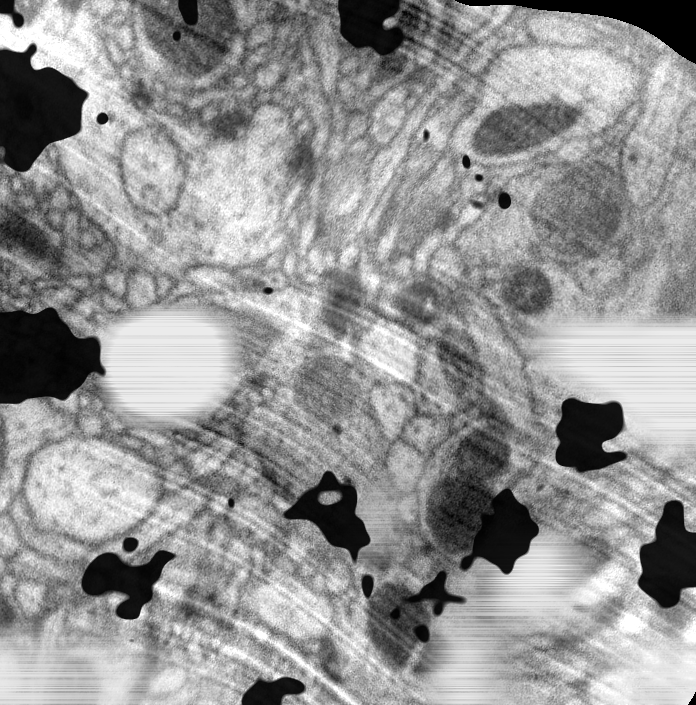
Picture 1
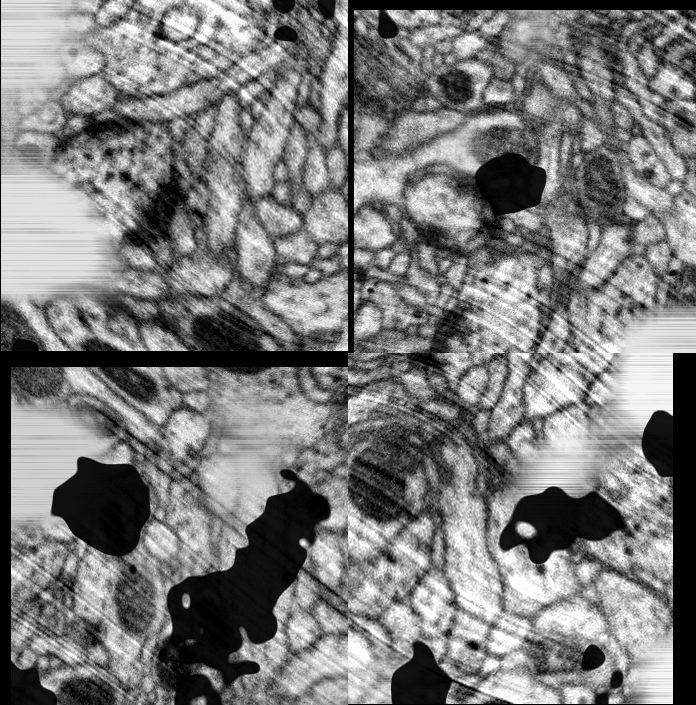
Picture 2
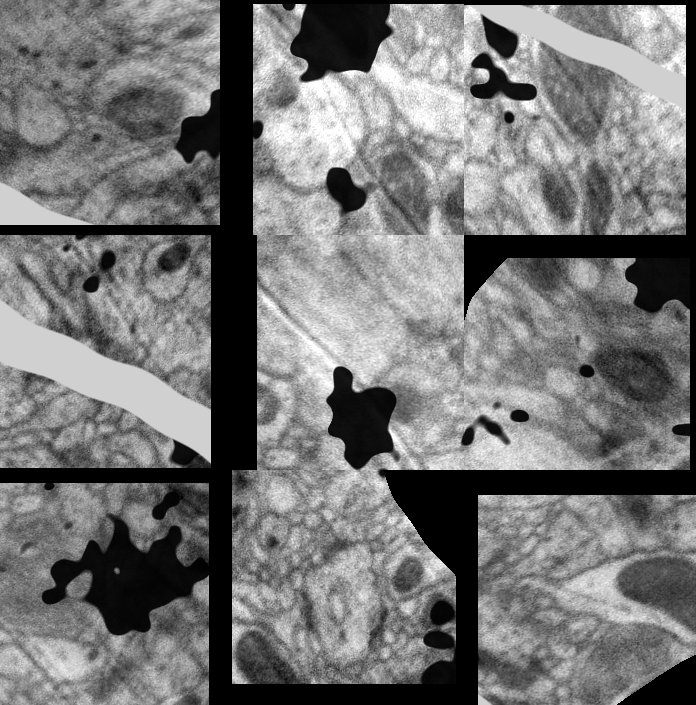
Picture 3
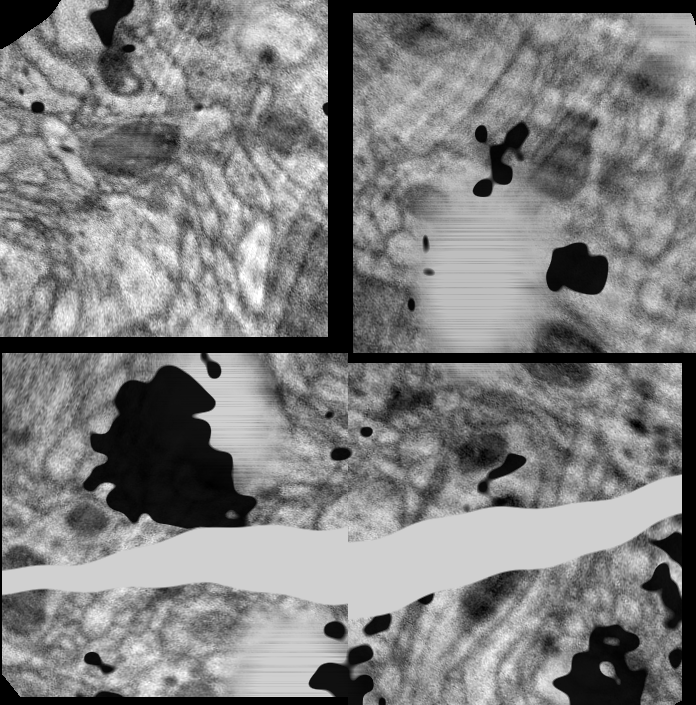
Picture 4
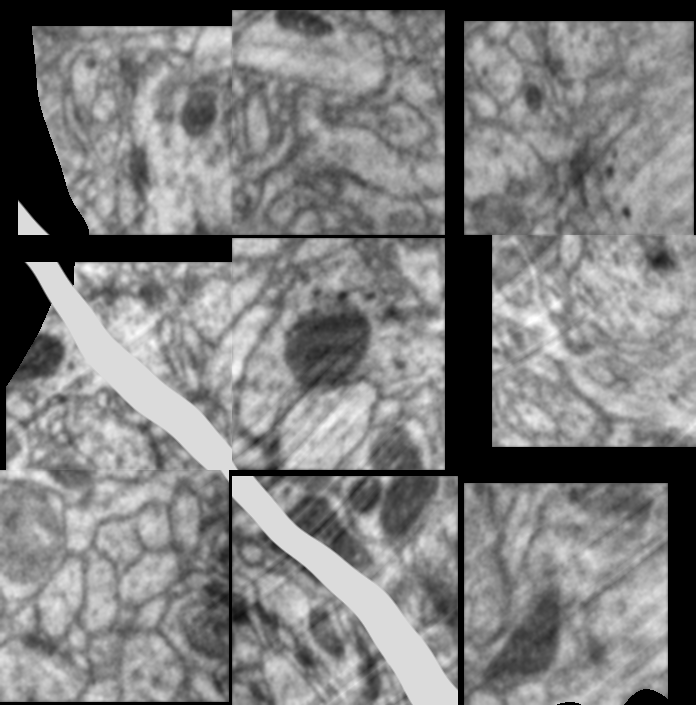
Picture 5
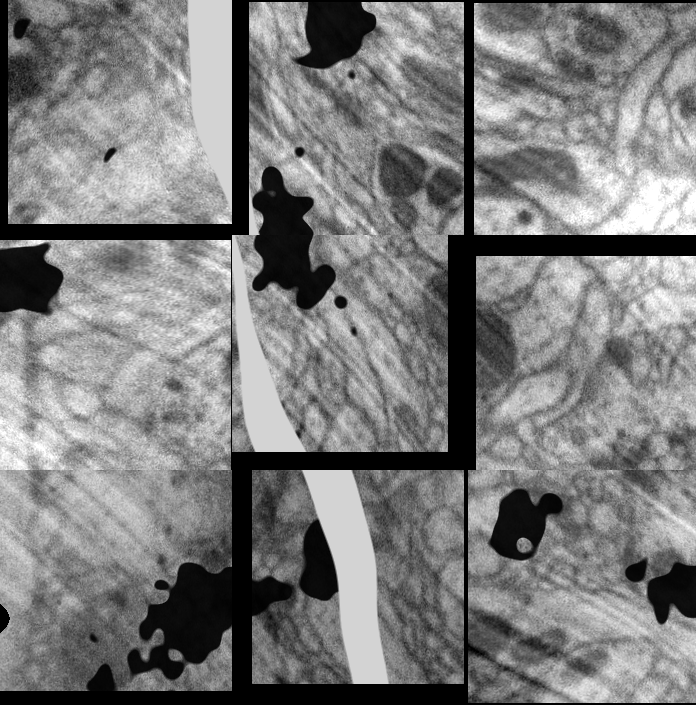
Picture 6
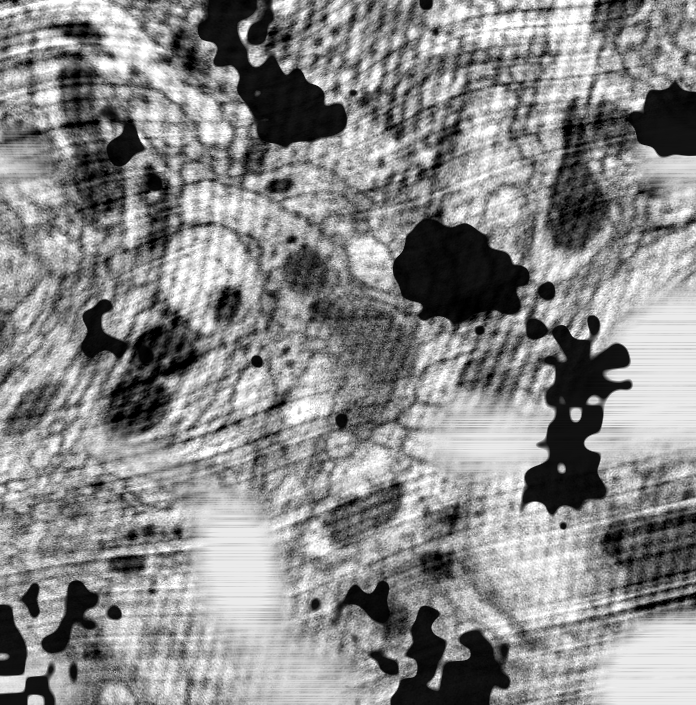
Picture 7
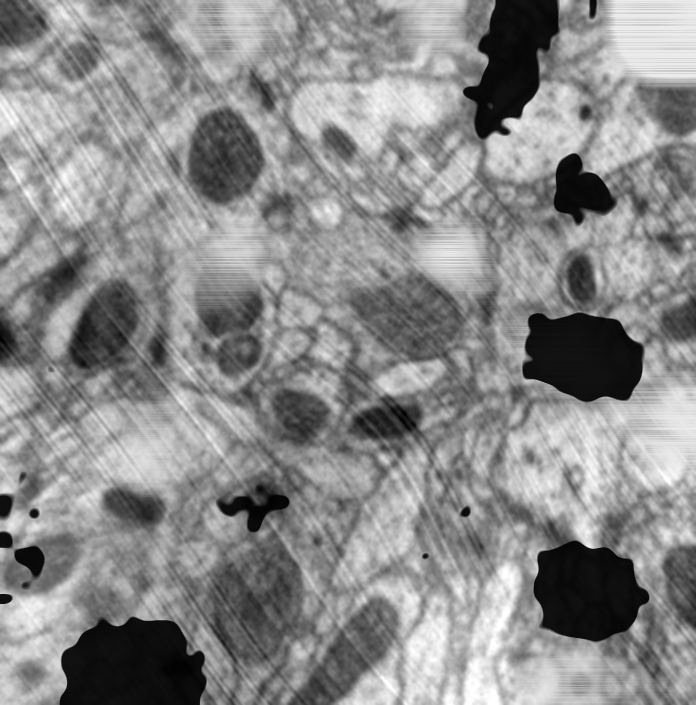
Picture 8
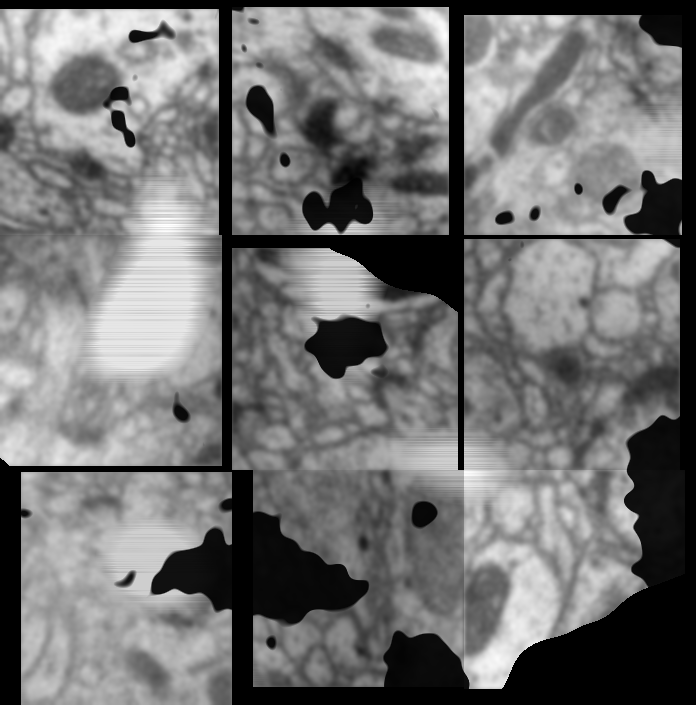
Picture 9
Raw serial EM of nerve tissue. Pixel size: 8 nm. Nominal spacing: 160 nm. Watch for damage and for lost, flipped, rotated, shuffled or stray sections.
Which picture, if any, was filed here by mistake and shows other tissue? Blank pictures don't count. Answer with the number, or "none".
2

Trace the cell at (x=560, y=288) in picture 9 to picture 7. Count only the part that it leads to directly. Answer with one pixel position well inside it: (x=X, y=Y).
(x=204, y=267)

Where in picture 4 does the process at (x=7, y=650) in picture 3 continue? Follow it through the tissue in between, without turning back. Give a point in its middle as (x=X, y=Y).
(x=229, y=213)

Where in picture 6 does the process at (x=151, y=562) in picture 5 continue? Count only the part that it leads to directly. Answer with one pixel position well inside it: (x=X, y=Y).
(x=690, y=67)

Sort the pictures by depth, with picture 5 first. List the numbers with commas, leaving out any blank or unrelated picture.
5, 6, 7, 3, 4, 8, 1, 9

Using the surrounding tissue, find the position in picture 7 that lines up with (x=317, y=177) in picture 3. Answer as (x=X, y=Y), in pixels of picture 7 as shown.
(x=193, y=228)

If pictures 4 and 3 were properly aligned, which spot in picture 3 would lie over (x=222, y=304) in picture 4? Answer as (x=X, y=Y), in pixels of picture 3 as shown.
(x=52, y=685)

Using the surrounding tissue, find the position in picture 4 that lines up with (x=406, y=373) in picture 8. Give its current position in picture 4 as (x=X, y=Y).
(x=276, y=225)

